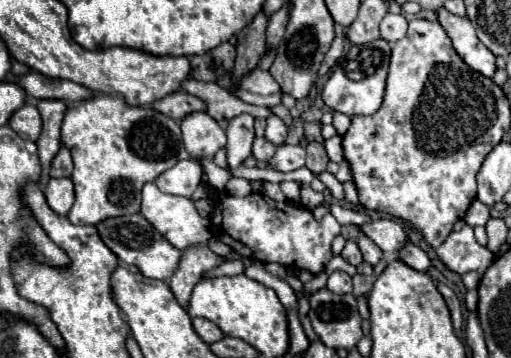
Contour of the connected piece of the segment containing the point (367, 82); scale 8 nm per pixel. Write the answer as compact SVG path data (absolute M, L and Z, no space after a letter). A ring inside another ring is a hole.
M378 39L368 45L354 45L352 53L358 53L358 61L354 57L354 61L346 61L346 63L336 65L336 69L332 71L330 79L326 81L326 85L322 89L322 99L328 107L332 107L344 115L350 115L350 117L352 115L372 115L382 105L390 47L384 39ZM360 53L362 53L362 57L360 57ZM352 73L358 73L358 77Z

